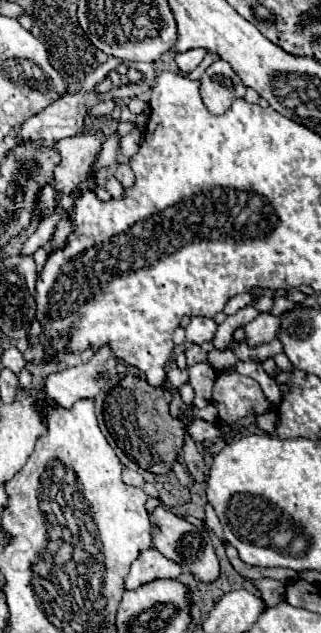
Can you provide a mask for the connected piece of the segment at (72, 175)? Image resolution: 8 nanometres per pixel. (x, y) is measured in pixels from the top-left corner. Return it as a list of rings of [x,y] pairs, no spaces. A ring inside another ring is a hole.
[[[86,124],[84,130],[82,130],[78,136],[72,136],[72,138],[66,138],[66,140],[58,140],[58,142],[54,144],[54,148],[56,148],[58,154],[60,154],[60,164],[54,166],[54,188],[56,188],[56,192],[60,194],[60,204],[58,204],[58,206],[62,208],[64,216],[60,218],[60,222],[58,222],[58,226],[56,226],[56,232],[54,232],[52,238],[50,238],[52,250],[64,248],[70,232],[74,232],[72,212],[74,212],[74,204],[76,204],[78,196],[82,196],[82,192],[86,192],[86,188],[90,188],[90,192],[96,192],[96,190],[98,190],[96,176],[92,174],[92,164],[96,162],[96,158],[98,158],[98,154],[100,154],[102,140],[104,140],[104,132],[102,132],[98,126],[94,126],[94,124]]]

